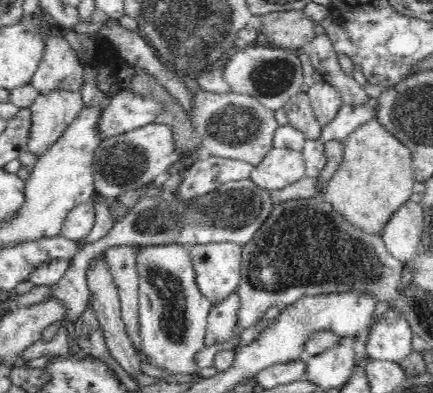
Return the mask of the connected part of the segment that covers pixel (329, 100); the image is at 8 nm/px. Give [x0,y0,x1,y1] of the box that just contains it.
[306,80,343,126]

